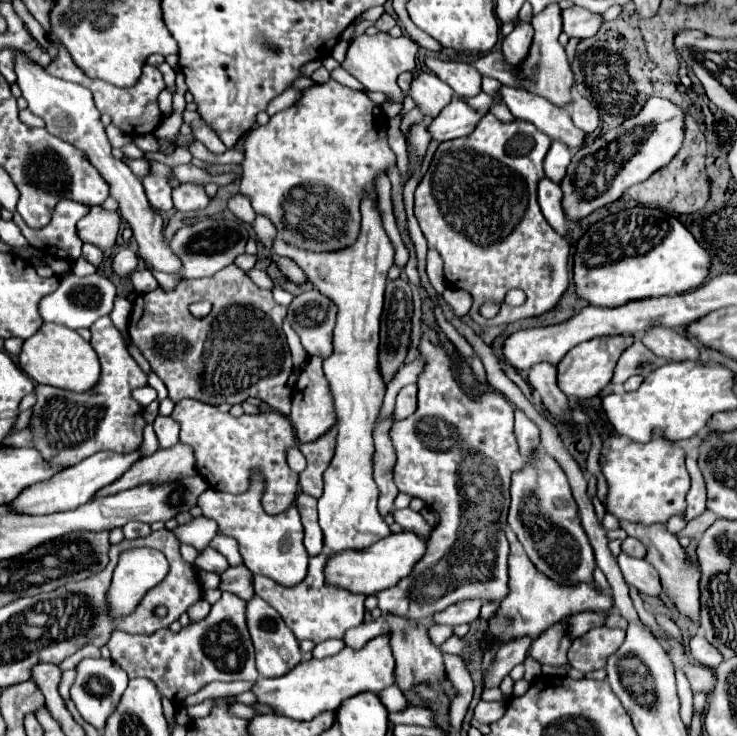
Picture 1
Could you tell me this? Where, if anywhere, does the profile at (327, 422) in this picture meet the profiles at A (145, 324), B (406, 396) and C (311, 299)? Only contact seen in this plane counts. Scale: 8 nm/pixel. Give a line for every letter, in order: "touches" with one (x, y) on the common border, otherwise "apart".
A: touches (290, 402)
B: apart
C: touches (316, 355)

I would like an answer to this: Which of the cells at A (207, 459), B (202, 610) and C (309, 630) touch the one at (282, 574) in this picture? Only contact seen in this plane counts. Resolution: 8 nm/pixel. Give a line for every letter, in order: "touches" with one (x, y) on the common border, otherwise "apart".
A: touches (248, 489)
B: apart
C: touches (286, 585)

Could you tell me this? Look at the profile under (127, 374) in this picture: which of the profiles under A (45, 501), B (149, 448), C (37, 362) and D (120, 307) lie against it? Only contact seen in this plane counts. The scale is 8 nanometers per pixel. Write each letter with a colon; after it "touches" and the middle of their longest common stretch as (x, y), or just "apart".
A: touches (100, 451)
B: touches (142, 436)
C: touches (73, 390)
D: touches (113, 323)

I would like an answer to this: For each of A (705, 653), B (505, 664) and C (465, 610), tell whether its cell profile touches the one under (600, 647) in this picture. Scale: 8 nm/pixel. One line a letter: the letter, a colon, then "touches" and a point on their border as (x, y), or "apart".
A: apart
B: apart
C: apart

